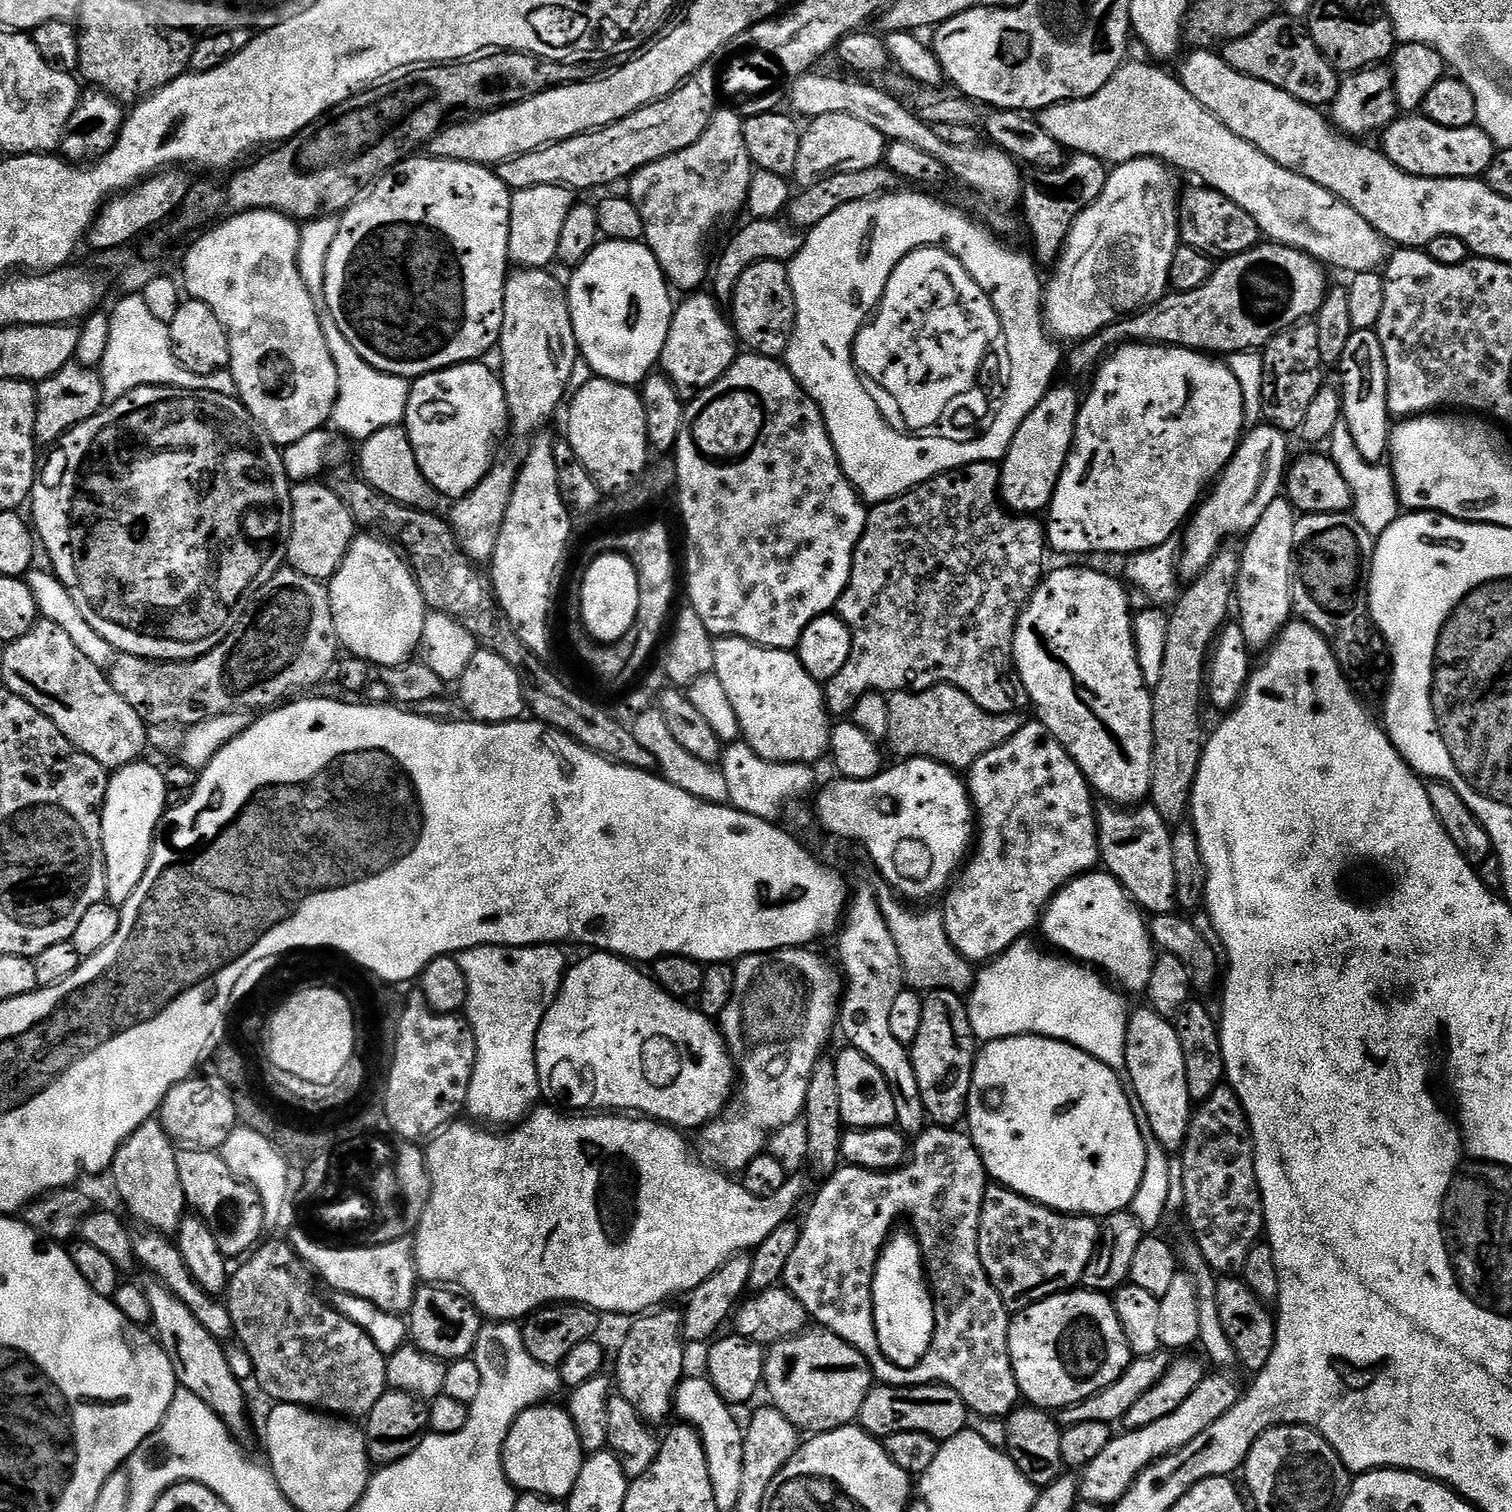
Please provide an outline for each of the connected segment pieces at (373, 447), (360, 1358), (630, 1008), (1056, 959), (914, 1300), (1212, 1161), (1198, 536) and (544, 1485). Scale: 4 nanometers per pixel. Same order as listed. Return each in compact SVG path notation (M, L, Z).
M386 426L378 434L370 434L360 445L359 475L376 492L398 502L407 508L416 508L420 512L436 512L442 497L434 486L422 474L418 458L414 458L414 446L410 446L408 431L402 426Z
M265 1239L263 1243L243 1261L245 1264L242 1265L237 1272L235 1269L235 1271L231 1273L226 1289L226 1303L230 1310L230 1318L234 1318L234 1336L238 1341L239 1347L244 1348L246 1354L250 1354L252 1374L255 1383L260 1383L261 1390L272 1399L272 1402L300 1404L303 1408L323 1410L325 1413L339 1414L344 1418L357 1418L356 1416L367 1418L370 1414L370 1410L374 1410L374 1402L378 1402L378 1398L382 1398L382 1394L389 1391L388 1379L386 1378L387 1356L384 1355L382 1350L378 1350L378 1346L374 1346L374 1338L370 1338L370 1334L366 1334L366 1330L362 1330L362 1326L354 1326L354 1322L350 1322L350 1318L343 1316L339 1310L332 1307L331 1303L329 1303L325 1297L323 1300L323 1298L316 1293L317 1281L314 1279L312 1269L300 1259L300 1255L294 1251L291 1243L289 1243L287 1239L267 1240L268 1239Z
M592 950L587 954L589 956L585 960L580 960L577 964L575 961L565 972L564 981L560 983L560 991L545 1008L544 1017L536 1035L536 1065L543 1099L564 1110L615 1110L620 1114L627 1112L639 1114L641 1117L651 1118L661 1124L671 1124L677 1130L689 1130L688 1128L699 1130L711 1120L716 1119L721 1112L725 1111L732 1096L730 1084L732 1076L734 1080L734 1061L728 1050L728 1043L725 1042L724 1035L714 1023L713 1017L703 1016L699 1007L692 1005L691 1008L688 1005L691 1003L672 996L669 992L663 992L647 971L639 972L636 969L639 967L625 960L624 957L599 950Z
M1025 938L1014 942L1014 946L1010 946L1004 955L983 965L975 973L966 1003L970 1026L977 1041L1001 1040L1007 1036L1049 1036L1051 1040L1073 1044L1078 1050L1098 1058L1098 1062L1110 1066L1117 1074L1123 1073L1126 1069L1130 1007L1128 1008L1127 1002L1119 996L1121 993L1107 979L1097 975L1091 967L1073 962L1060 954L1047 956L1046 953L1039 952L1030 941L1031 939Z
M897 1231L888 1237L888 1243L880 1252L876 1263L876 1273L872 1283L872 1301L874 1302L874 1326L878 1330L878 1342L884 1356L899 1368L912 1368L930 1350L936 1333L936 1301L930 1291L930 1281L924 1270L924 1255L920 1252L920 1243L911 1231Z
M1227 1086L1218 1087L1214 1090L1214 1094L1210 1094L1210 1098L1199 1101L1198 1107L1192 1113L1192 1121L1188 1127L1188 1137L1178 1159L1180 1159L1180 1164L1178 1160L1178 1184L1179 1187L1180 1184L1184 1187L1184 1212L1188 1215L1188 1228L1192 1231L1189 1232L1191 1239L1196 1241L1197 1246L1202 1250L1202 1258L1206 1258L1206 1262L1211 1266L1213 1272L1221 1277L1240 1276L1246 1266L1246 1258L1250 1258L1250 1250L1254 1250L1254 1246L1261 1243L1266 1229L1264 1226L1264 1203L1260 1197L1260 1187L1256 1177L1256 1151L1252 1145L1252 1127L1238 1094L1234 1094L1232 1088Z
M1267 422L1245 431L1232 461L1225 466L1214 487L1203 497L1183 529L1179 555L1181 581L1195 580L1202 570L1206 570L1206 566L1210 566L1222 545L1231 541L1228 540L1231 536L1243 537L1251 528L1258 526L1258 518L1262 518L1266 506L1277 500L1285 487L1286 469L1290 464L1288 440L1285 433Z
M545 1402L528 1408L516 1419L504 1443L504 1472L513 1488L521 1493L537 1492L540 1496L567 1498L574 1490L574 1482L578 1482L586 1454L578 1442L578 1430L574 1430L574 1422L568 1411L563 1407L551 1408L550 1405Z

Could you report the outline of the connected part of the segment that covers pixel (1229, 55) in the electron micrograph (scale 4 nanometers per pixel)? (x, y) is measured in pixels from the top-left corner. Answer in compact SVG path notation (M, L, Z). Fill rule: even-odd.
M1287 14L1271 16L1250 34L1223 45L1222 55L1238 74L1258 78L1258 82L1270 82L1270 86L1278 86L1278 90L1286 90L1294 98L1314 108L1323 109L1331 105L1332 99L1338 94L1341 77L1336 69L1326 62L1308 35L1307 27Z

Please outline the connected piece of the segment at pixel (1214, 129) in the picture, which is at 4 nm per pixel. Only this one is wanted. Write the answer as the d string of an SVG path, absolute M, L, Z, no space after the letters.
M1125 62L1094 94L1081 100L1068 100L1065 104L1055 104L1044 108L1038 114L1038 122L1054 142L1072 154L1093 156L1107 162L1109 165L1125 164L1131 160L1159 160L1173 169L1181 168L1184 172L1193 172L1197 181L1203 182L1207 187L1220 192L1230 202L1242 206L1254 222L1258 222L1261 233L1269 241L1285 244L1313 256L1321 265L1333 264L1347 274L1357 272L1374 272L1385 263L1386 241L1362 214L1358 214L1342 198L1335 196L1330 190L1310 182L1302 174L1274 162L1262 150L1258 150L1250 142L1238 138L1238 134L1231 132L1214 114L1207 112L1182 86L1175 75L1163 72L1163 67L1155 63L1131 64Z

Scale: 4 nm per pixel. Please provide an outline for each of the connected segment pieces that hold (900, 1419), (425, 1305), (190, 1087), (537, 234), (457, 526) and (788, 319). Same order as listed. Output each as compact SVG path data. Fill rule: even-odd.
M914 1384L910 1388L876 1386L866 1402L862 1402L858 1424L877 1438L899 1432L921 1432L943 1442L969 1427L968 1416L970 1409L964 1399L944 1384Z
M424 1282L417 1287L412 1308L406 1314L406 1323L411 1343L418 1350L439 1360L451 1362L467 1360L475 1353L482 1317L471 1300L455 1287Z
M189 1078L181 1084L175 1084L165 1094L164 1101L160 1103L158 1119L173 1145L216 1152L223 1149L226 1138L230 1138L238 1126L238 1104L232 1101L233 1093L227 1087L215 1088L208 1080L196 1079Z
M534 186L512 192L508 259L517 269L547 269L548 263L556 260L558 237L562 234L562 225L566 223L566 214L570 214L572 209L572 196L573 193L562 186Z
M504 460L501 464L500 461L493 463L492 468L482 478L482 482L478 482L478 486L474 486L466 495L459 497L453 503L456 505L446 512L448 525L452 528L462 554L466 554L466 558L470 558L477 566L487 565L496 552L498 534L502 530L506 510L510 506L517 471L517 461Z
M773 260L758 262L738 278L738 286L730 301L730 323L749 353L758 356L780 358L788 351L792 329L796 326L796 303L794 290L790 286L788 264L779 264Z

